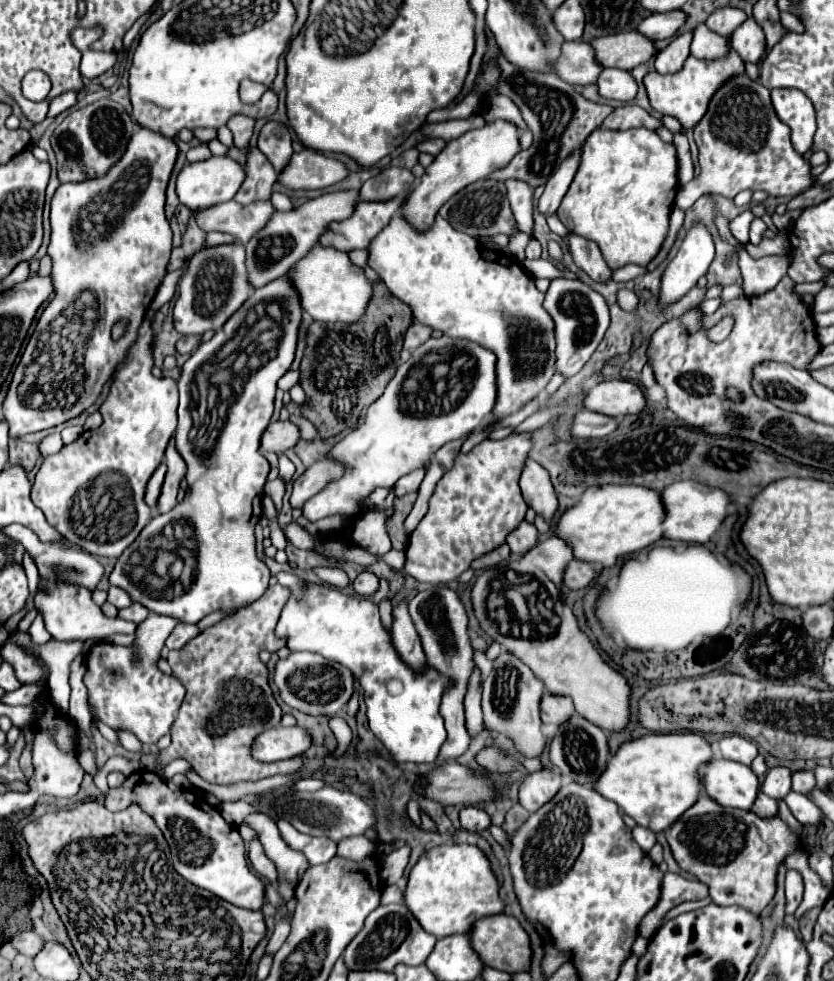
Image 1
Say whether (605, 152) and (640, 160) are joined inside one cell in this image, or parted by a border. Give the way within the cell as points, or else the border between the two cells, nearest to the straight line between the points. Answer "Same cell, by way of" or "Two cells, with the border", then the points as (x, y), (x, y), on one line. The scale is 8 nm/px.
Same cell, by way of (624, 157)

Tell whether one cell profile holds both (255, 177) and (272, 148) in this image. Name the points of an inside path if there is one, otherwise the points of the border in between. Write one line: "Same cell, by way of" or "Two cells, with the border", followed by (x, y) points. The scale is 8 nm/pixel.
Two cells, with the border (257, 148), (270, 160), (270, 163), (272, 163), (272, 165), (274, 166), (276, 173), (279, 174)

